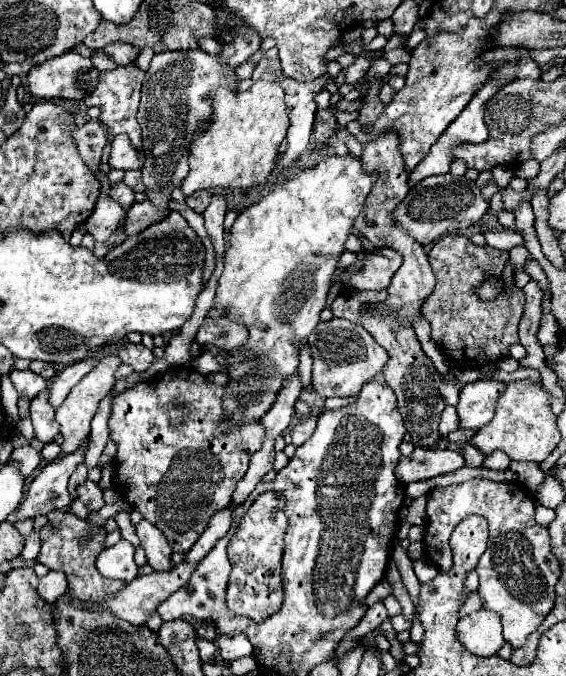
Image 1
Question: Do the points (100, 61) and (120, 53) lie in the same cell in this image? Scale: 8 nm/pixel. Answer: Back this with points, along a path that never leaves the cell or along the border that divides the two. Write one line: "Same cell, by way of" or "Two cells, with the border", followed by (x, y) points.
Two cells, with the border (101, 51), (105, 52), (105, 55), (108, 58), (110, 58), (110, 60), (113, 60), (117, 65)

